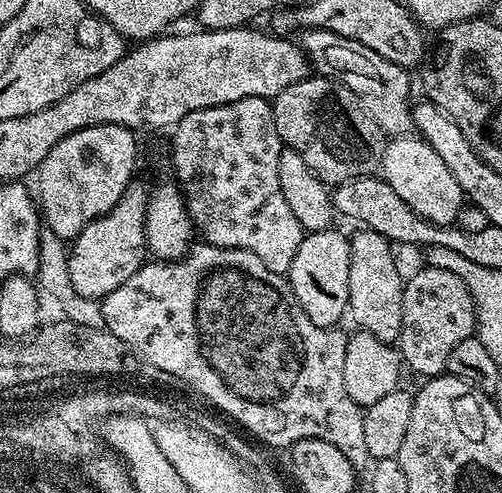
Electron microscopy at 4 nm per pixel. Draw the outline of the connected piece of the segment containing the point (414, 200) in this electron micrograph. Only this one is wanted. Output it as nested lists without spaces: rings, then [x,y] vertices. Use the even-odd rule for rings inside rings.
[[[396,136],[385,141],[379,173],[384,182],[398,192],[398,197],[410,204],[415,214],[436,226],[453,225],[466,204],[462,188],[458,188],[458,180],[454,180],[442,156],[419,136]]]

